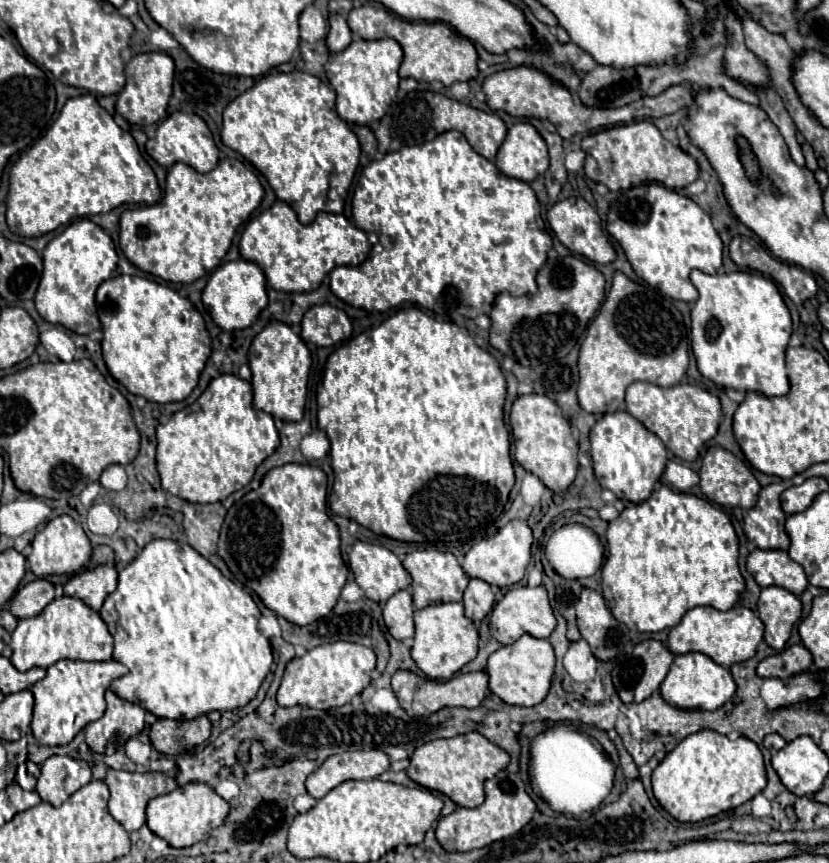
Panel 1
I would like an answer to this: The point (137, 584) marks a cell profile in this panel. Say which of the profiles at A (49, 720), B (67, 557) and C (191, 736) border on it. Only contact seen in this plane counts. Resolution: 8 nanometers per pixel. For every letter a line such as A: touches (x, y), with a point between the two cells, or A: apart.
A: touches (121, 675)
B: apart
C: touches (183, 719)

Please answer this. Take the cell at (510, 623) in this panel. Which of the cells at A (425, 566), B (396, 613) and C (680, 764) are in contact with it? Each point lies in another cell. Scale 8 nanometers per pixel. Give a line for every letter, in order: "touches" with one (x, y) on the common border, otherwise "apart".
A: apart
B: apart
C: apart

